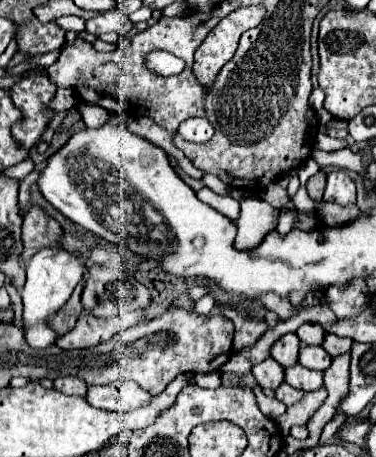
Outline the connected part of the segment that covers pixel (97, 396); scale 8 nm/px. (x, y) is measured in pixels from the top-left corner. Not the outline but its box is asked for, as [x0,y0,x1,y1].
[86,380,152,412]

